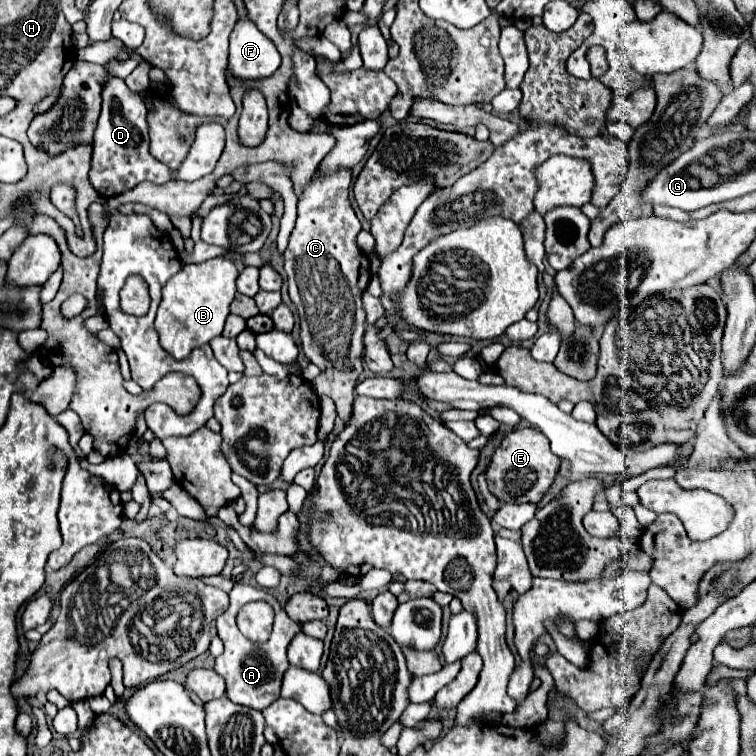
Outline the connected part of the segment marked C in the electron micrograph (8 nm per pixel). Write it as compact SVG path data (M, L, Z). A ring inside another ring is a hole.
M342 169L330 175L318 175L298 197L298 217L296 227L290 235L288 249L284 251L284 271L288 281L288 293L292 303L298 309L300 317L300 341L304 355L316 363L322 373L312 381L312 387L318 395L328 395L338 409L338 417L348 425L354 413L354 387L362 373L362 351L364 351L364 309L362 309L362 293L370 281L370 263L368 255L362 253L356 245L356 235L362 229L360 221L350 205L348 189L350 189L350 171Z

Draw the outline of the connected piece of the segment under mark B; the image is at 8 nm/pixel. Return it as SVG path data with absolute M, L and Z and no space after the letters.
M214 257L204 263L184 265L162 289L162 301L156 313L154 327L160 337L162 349L174 359L184 359L196 347L206 345L210 339L222 335L228 307L236 295L238 269L228 257Z

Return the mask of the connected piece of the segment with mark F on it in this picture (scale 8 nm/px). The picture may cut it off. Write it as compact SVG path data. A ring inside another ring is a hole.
M240 19L230 35L228 71L238 81L270 77L280 67L276 45L250 19Z

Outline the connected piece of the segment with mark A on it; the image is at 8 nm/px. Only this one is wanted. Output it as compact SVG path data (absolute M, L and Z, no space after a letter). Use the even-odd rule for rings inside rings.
M236 583L234 589L230 591L230 607L218 617L216 625L218 625L218 637L224 641L224 653L216 657L214 671L226 679L226 693L230 701L246 705L246 707L254 707L258 711L266 709L272 701L280 697L282 675L288 669L286 647L292 641L292 637L300 631L300 625L286 615L286 611L280 607L274 595L260 591L256 587L242 585L242 583ZM250 601L266 601L274 609L274 631L264 645L248 641L244 635L240 635L240 629L236 627L236 615L240 607Z

